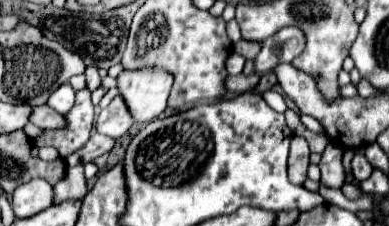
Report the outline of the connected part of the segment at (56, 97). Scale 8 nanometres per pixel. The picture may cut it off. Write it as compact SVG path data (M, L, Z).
M69 83L61 85L59 89L55 89L51 93L51 97L49 97L47 103L49 103L49 107L53 107L59 113L67 113L73 107L73 103L75 103L75 91L73 91L73 87Z

